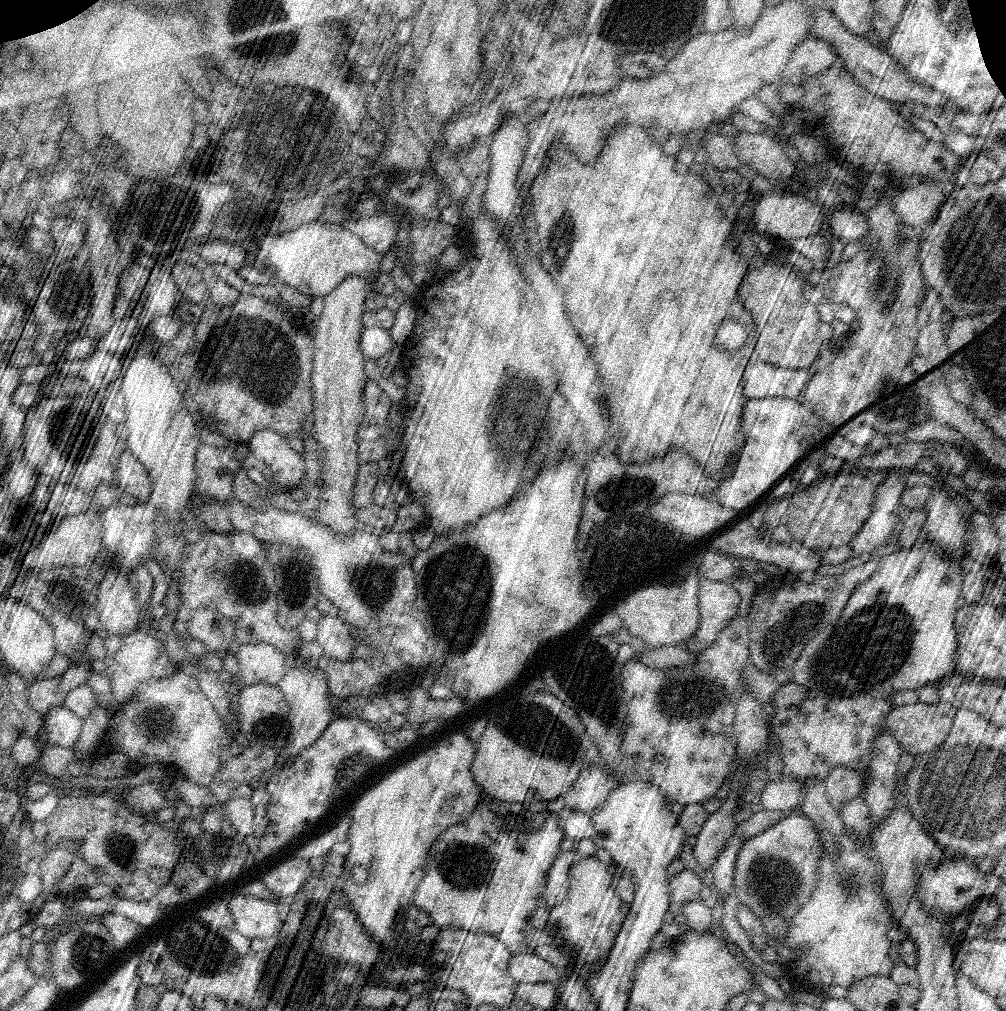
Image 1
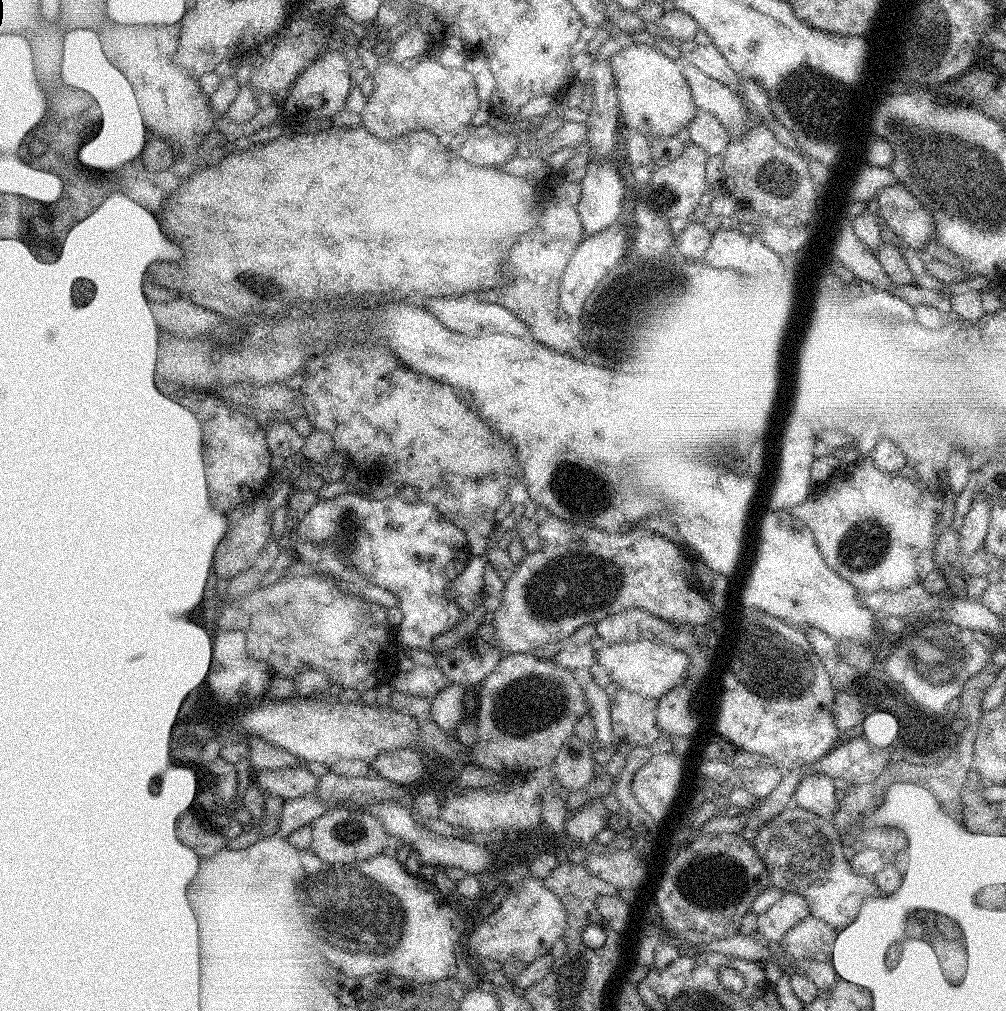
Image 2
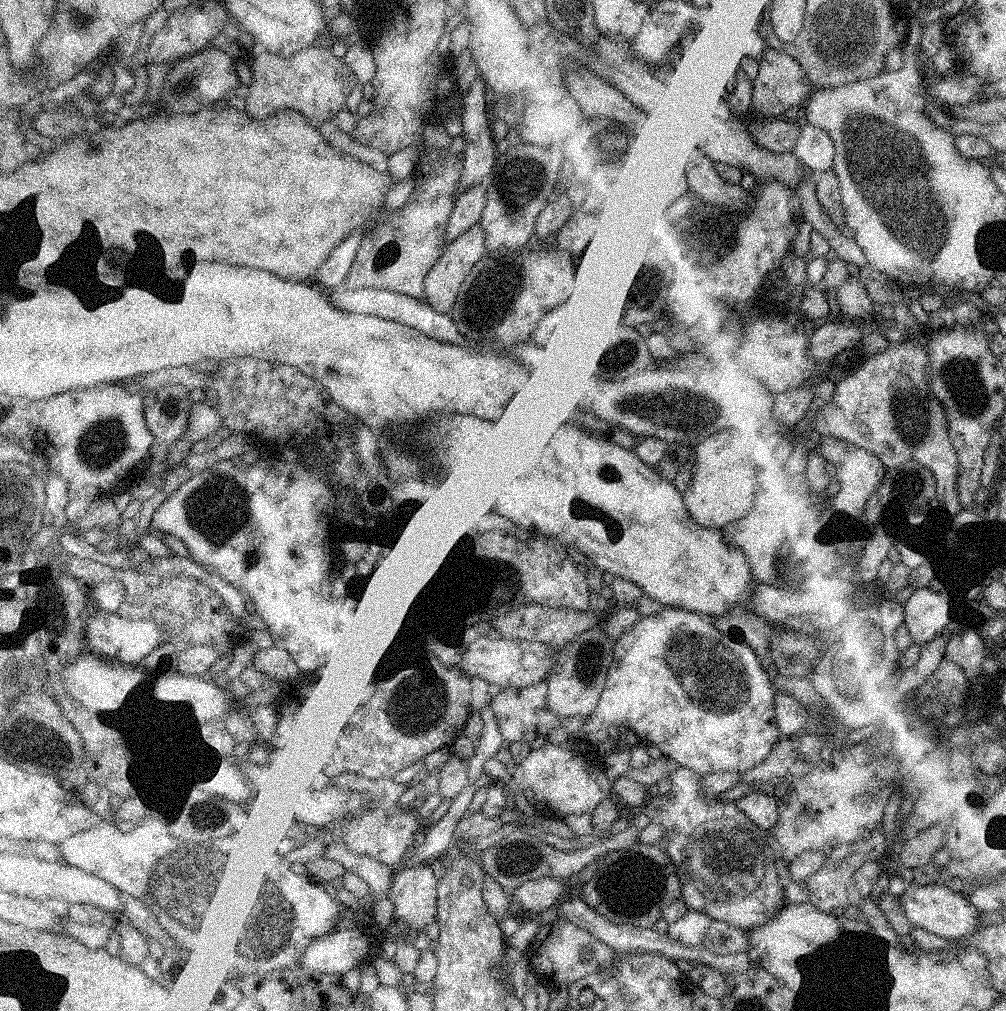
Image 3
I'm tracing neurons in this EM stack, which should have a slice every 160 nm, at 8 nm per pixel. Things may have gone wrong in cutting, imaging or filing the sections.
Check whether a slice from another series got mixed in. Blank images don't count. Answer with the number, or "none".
none

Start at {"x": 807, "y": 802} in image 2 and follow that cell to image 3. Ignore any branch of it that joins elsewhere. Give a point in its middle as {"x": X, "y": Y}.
{"x": 762, "y": 808}

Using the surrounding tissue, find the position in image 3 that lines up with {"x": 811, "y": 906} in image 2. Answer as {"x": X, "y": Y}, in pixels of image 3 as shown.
{"x": 735, "y": 913}

